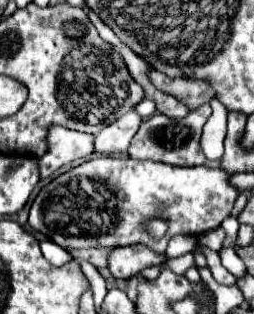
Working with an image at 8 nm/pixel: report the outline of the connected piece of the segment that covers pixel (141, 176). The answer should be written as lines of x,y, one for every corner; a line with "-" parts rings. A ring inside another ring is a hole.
100,156
44,186
30,208
28,224
62,248
142,244
162,254
176,234
196,236
220,226
232,212
236,198
238,190
228,184
228,174
218,168
178,168
150,160
138,162
132,158
-
146,216
168,218
172,230
168,230
160,242
152,240
140,230
140,220

